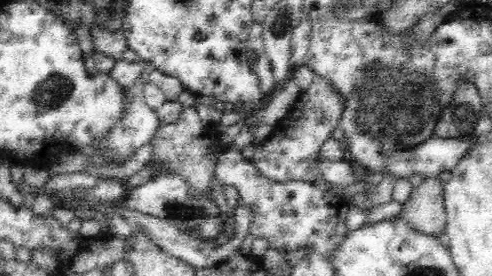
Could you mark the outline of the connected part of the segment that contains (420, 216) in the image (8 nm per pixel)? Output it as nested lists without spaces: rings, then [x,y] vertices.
[[[438,175],[425,177],[419,186],[413,188],[401,211],[406,219],[416,223],[417,228],[437,236],[445,228],[446,218],[446,182]]]

